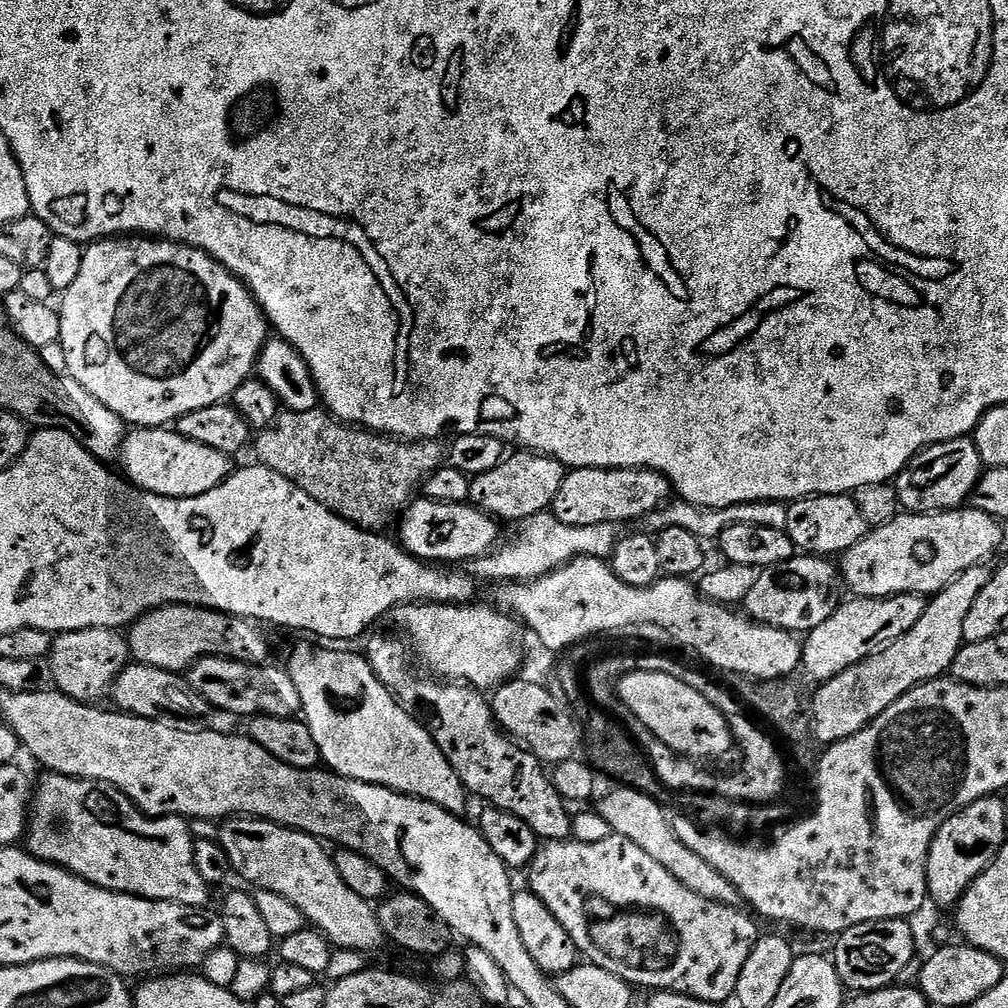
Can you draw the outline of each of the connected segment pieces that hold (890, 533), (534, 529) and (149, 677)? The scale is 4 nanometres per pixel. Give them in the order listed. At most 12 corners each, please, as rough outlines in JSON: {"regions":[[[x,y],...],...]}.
{"regions":[[[899,514],[838,567],[866,600],[940,592],[983,565],[1001,521]],[[551,511],[471,561],[477,581],[536,580],[576,556],[611,557],[610,524],[566,526]],[[129,663],[110,689],[121,712],[186,734],[214,709],[181,673]]]}

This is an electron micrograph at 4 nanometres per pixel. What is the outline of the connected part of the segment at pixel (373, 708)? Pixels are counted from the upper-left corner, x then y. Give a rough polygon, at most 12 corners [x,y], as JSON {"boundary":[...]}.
{"boundary":[[361,653],[286,671],[323,767],[453,814],[458,774]]}

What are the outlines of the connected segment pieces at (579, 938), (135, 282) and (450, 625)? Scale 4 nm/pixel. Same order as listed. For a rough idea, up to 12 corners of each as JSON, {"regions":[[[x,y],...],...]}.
{"regions":[[[630,838],[537,847],[587,963],[720,1006],[762,936]],[[84,248],[59,351],[125,425],[223,404],[270,325],[212,256]],[[480,603],[394,617],[433,677],[492,690],[521,671],[522,628]]]}

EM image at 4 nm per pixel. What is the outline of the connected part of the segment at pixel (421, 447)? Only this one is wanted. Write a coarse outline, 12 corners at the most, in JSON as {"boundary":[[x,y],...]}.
{"boundary":[[281,411],[259,463],[377,534],[446,456]]}

